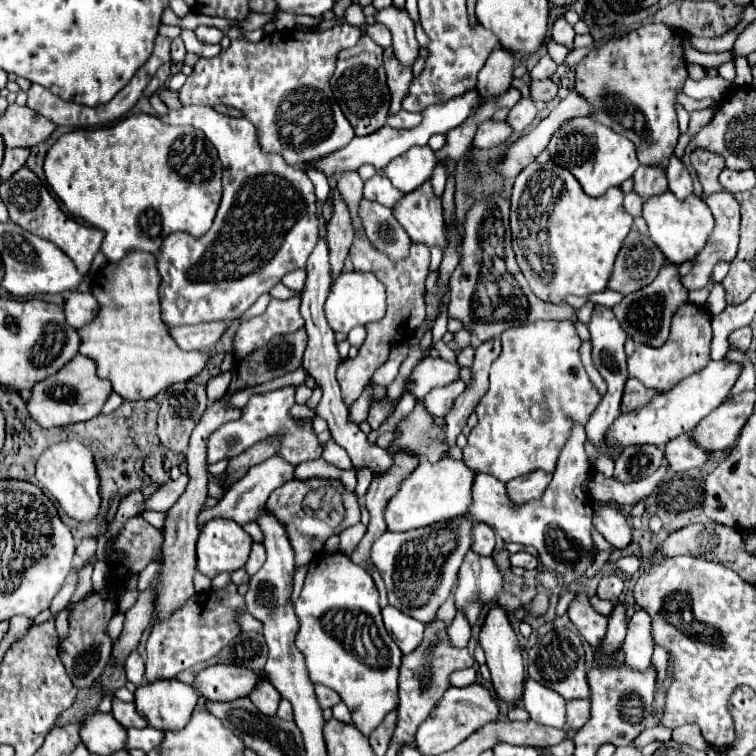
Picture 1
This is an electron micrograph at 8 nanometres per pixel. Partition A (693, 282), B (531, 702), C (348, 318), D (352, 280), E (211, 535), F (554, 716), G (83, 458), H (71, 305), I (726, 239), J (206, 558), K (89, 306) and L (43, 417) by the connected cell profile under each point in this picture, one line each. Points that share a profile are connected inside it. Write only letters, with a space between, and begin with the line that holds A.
A I
B F
C D
E J
G
H K
L

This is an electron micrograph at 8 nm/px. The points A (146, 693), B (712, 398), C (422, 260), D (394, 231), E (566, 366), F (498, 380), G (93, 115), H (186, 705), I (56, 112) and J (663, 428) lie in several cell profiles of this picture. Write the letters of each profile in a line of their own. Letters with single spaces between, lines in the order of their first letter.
A H
B J
C
D
E F
G I

